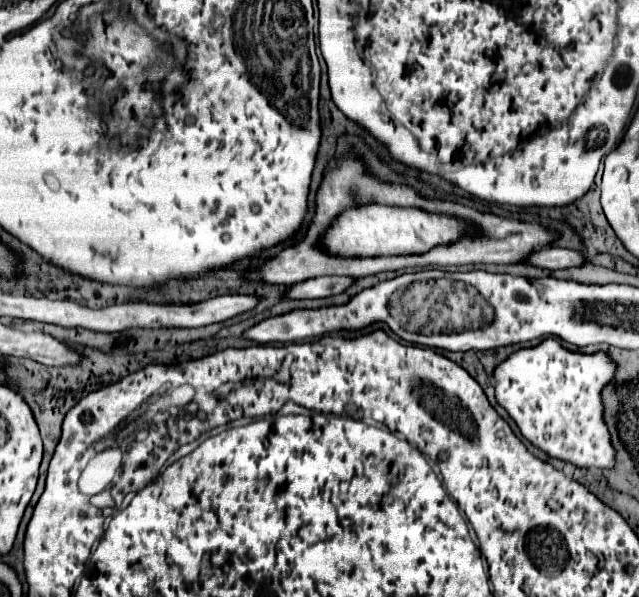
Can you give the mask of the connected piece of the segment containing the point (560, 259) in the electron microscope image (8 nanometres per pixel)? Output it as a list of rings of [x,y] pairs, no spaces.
[[[545,248],[539,250],[539,254],[531,254],[531,258],[527,260],[533,266],[541,266],[541,268],[573,268],[573,266],[583,266],[585,256],[579,254],[577,250],[567,250],[567,248]]]

